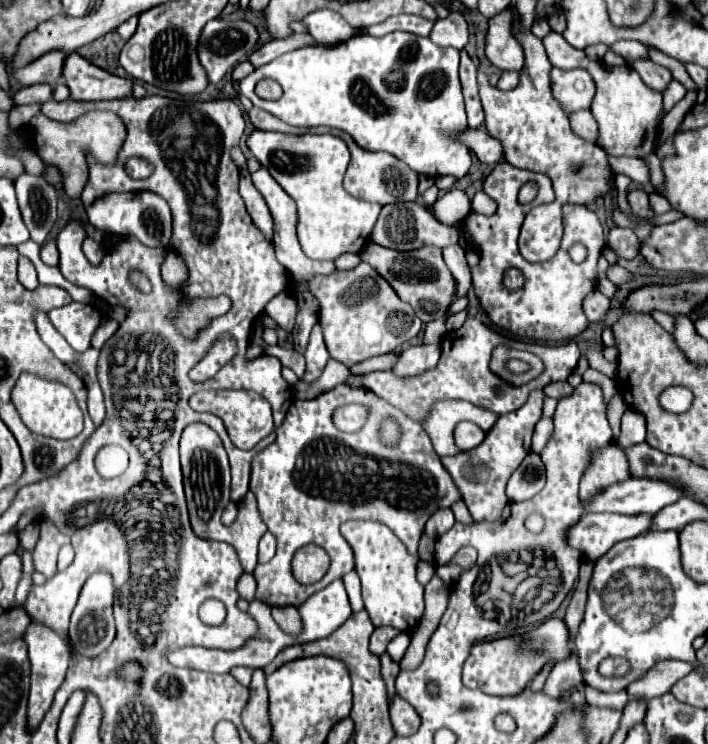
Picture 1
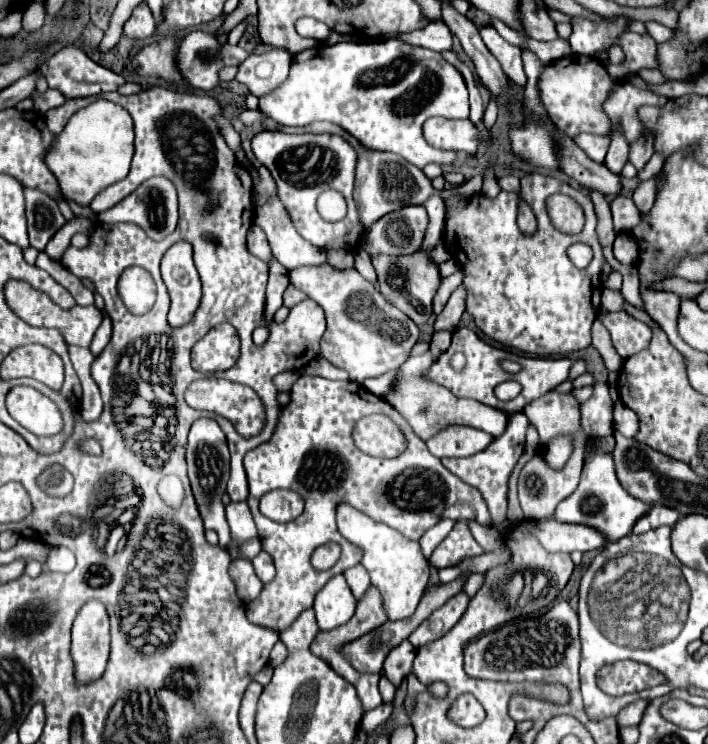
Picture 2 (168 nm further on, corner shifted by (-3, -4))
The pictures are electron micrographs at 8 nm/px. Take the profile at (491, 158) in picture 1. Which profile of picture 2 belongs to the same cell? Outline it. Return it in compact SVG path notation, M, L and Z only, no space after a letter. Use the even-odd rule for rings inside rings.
M434 116L424 122L424 138L440 150L474 154L478 148L478 130L470 120L448 120Z

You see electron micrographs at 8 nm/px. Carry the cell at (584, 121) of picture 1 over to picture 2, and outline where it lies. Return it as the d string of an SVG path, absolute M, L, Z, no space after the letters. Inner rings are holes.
M578 134L574 138L574 142L586 150L586 154L596 160L596 162L604 162L604 156L608 152L608 146L610 146L610 138L606 136L594 136L594 134Z

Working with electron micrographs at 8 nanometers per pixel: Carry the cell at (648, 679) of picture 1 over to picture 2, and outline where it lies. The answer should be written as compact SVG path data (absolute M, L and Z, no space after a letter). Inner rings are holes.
M638 700L638 702L634 702L634 704L628 704L628 706L616 716L618 728L622 728L622 726L638 726L638 722L642 720L642 712L644 712L646 706L648 706L646 700Z

